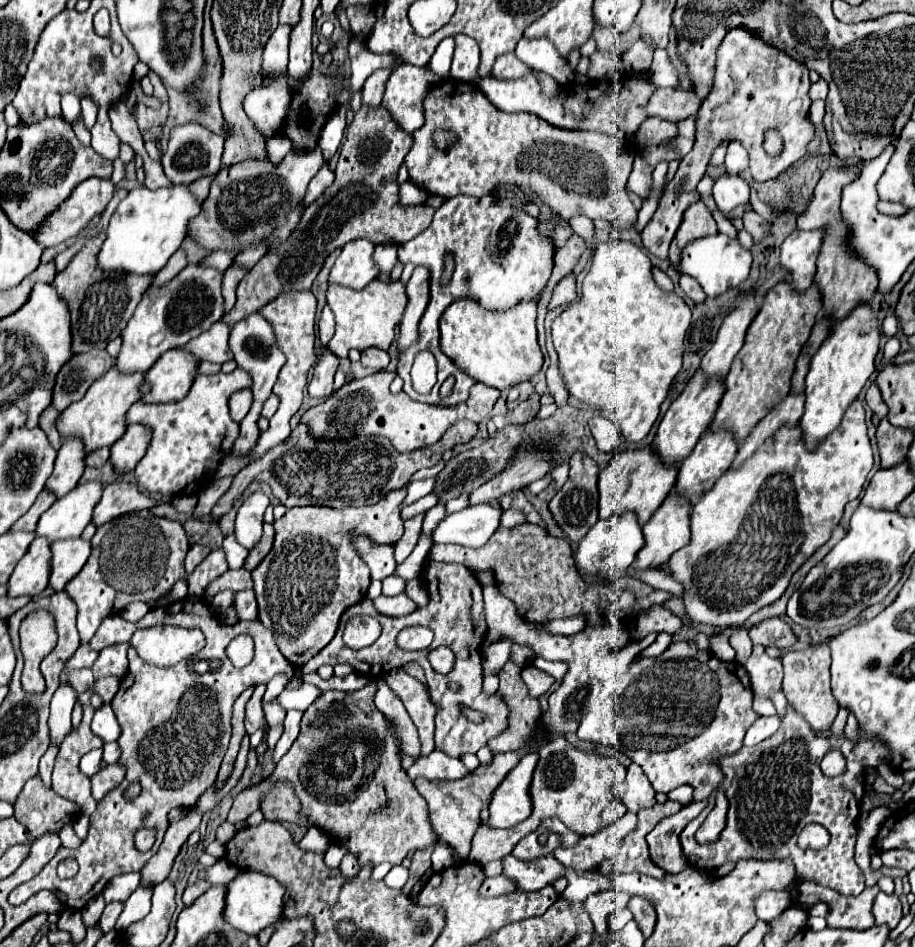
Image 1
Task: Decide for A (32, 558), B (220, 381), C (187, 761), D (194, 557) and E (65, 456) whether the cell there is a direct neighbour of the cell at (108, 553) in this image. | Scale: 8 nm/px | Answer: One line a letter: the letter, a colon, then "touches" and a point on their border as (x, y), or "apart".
A: apart
B: apart
C: touches (100, 624)
D: touches (184, 562)
E: apart

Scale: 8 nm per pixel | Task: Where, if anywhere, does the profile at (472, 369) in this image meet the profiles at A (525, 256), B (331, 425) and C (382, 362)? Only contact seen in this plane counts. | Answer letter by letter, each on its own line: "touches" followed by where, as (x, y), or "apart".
A: touches (485, 310)
B: touches (489, 385)
C: apart

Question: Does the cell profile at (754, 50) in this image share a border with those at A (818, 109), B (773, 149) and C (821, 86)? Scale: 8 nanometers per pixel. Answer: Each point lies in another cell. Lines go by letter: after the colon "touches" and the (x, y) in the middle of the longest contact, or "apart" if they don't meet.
A: touches (809, 113)
B: touches (782, 142)
C: touches (808, 92)

